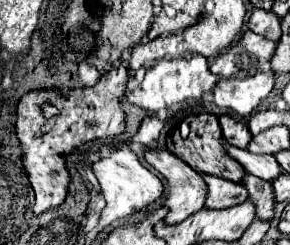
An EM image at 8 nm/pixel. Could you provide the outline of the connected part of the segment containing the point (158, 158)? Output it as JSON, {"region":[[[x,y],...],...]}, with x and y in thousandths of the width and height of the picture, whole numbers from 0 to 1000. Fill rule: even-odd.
{"region":[[[507,612],[500,653],[583,743],[583,800],[562,824],[583,849],[569,882],[576,914],[617,914],[707,841],[714,759],[693,710],[576,612]]]}

